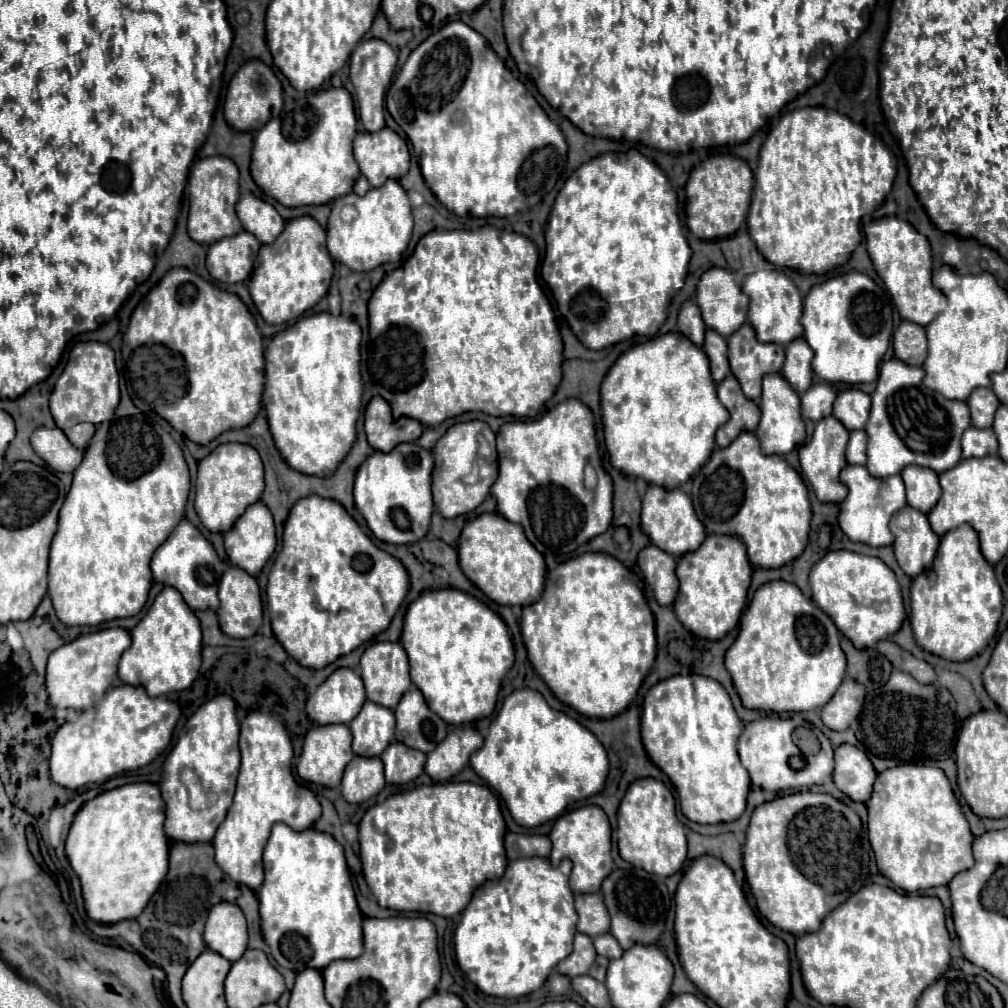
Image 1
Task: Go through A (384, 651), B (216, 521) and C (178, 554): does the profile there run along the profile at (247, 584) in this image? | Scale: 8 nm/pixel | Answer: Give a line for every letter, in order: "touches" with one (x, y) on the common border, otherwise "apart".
A: apart
B: apart
C: touches (217, 588)

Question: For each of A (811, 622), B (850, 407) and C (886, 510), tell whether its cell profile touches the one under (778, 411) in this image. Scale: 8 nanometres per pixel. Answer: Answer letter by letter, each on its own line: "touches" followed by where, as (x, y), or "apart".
A: apart
B: apart
C: apart

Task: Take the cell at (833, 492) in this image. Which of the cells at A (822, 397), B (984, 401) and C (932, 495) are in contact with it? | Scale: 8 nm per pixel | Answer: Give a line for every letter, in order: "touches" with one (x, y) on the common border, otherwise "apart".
A: touches (824, 417)
B: apart
C: apart

